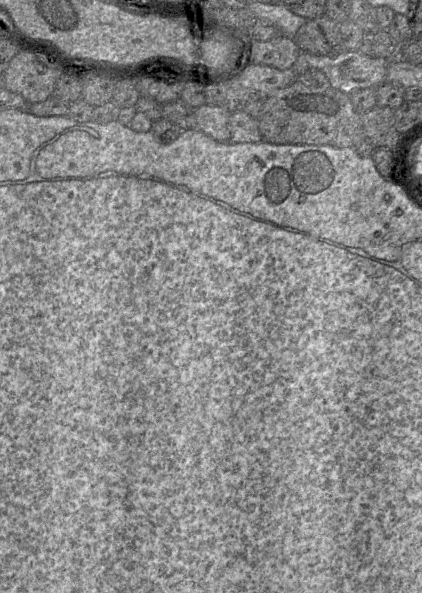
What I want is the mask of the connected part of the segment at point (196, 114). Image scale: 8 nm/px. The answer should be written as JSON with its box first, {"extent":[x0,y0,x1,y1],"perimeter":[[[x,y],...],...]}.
{"extent":[191,103,230,141],"perimeter":[[[204,103],[191,109],[191,127],[196,128],[218,141],[230,141],[230,112],[224,105]]]}

